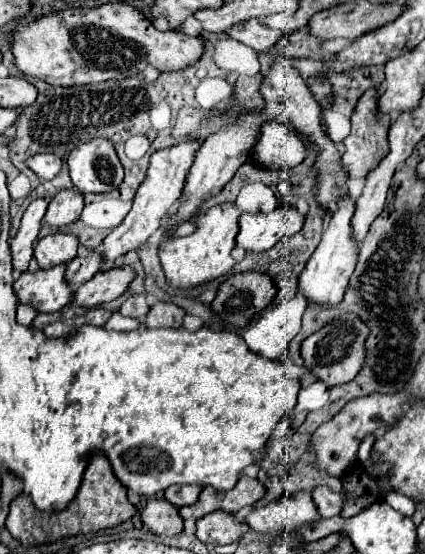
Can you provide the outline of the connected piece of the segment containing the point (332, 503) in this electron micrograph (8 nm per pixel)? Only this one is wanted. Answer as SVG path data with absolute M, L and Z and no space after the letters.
M316 487L316 489L312 491L312 497L314 497L316 505L318 505L320 515L322 515L324 519L328 519L328 517L340 515L340 509L344 507L342 497L346 497L346 495L344 495L342 491L340 491L340 493L334 493L334 491L330 491L328 487Z

